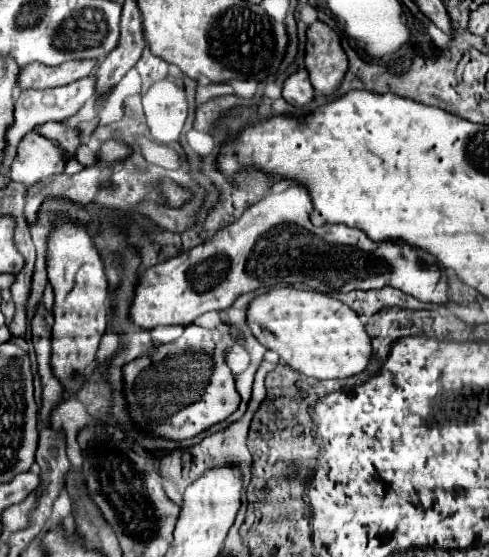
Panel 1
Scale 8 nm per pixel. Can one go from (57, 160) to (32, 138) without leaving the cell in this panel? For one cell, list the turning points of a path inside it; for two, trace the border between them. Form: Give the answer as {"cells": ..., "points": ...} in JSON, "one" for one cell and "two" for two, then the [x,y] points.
{"cells":"one","points":[[46,148]]}

